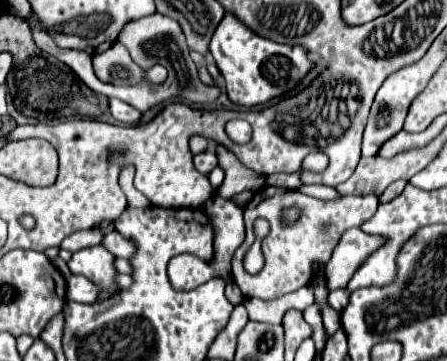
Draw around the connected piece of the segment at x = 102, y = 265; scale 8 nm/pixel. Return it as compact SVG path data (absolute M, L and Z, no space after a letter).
M102 245L96 247L88 247L88 249L80 249L76 253L72 253L72 259L68 261L68 267L72 273L80 273L88 279L92 279L96 285L108 289L100 295L100 299L112 297L118 289L114 287L114 255L110 255Z

